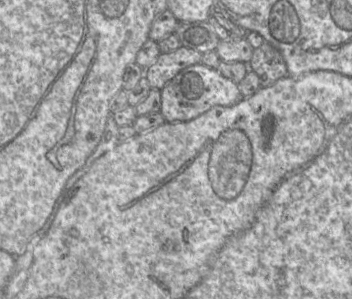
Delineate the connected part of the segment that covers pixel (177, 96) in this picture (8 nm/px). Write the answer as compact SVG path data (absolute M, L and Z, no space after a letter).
M201 63L181 70L160 89L160 93L161 108L159 112L165 123L190 121L213 107L231 106L241 99L238 84L222 76L216 68L207 67Z

